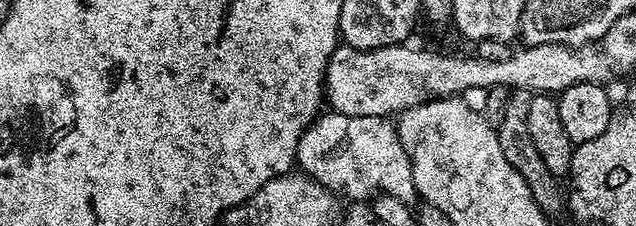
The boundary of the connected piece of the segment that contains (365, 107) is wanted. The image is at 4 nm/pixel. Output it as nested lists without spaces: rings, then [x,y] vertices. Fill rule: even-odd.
[[[553,43],[552,45],[529,45],[520,49],[514,49],[511,57],[505,61],[486,61],[477,57],[461,59],[458,55],[440,55],[436,51],[416,49],[409,44],[394,44],[384,46],[376,50],[356,50],[346,44],[339,44],[329,59],[329,67],[326,70],[326,99],[337,114],[344,116],[380,116],[392,117],[425,103],[427,99],[444,99],[447,97],[461,96],[466,89],[484,87],[509,87],[520,90],[528,90],[531,93],[561,93],[577,83],[601,83],[607,82],[606,78],[612,74],[612,67],[606,57],[597,46],[569,47]]]

